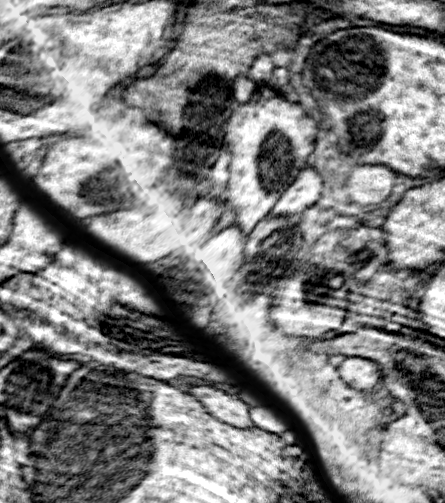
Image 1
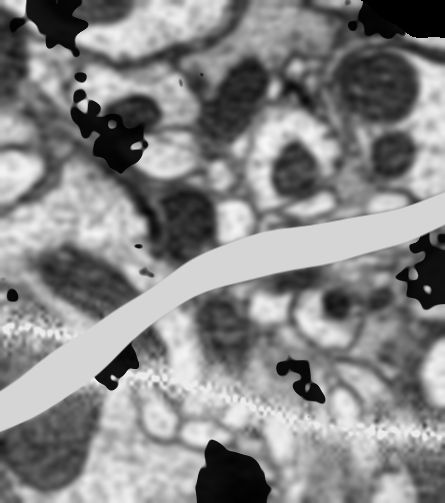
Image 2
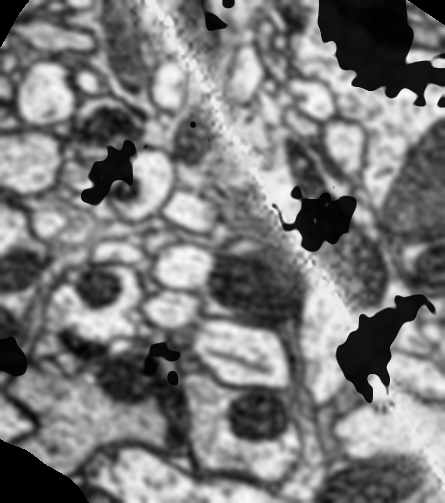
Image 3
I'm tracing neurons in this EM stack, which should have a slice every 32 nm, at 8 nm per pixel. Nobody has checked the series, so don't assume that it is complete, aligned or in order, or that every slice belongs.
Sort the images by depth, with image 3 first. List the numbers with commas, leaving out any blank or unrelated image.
3, 2, 1

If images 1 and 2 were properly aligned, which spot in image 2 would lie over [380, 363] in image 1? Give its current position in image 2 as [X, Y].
[366, 408]

